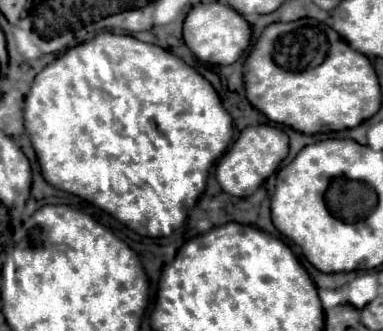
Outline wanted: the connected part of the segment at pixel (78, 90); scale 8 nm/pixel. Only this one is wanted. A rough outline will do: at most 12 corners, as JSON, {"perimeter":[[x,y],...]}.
{"perimeter":[[102,32],[34,78],[52,186],[170,236],[232,142],[172,52]]}

